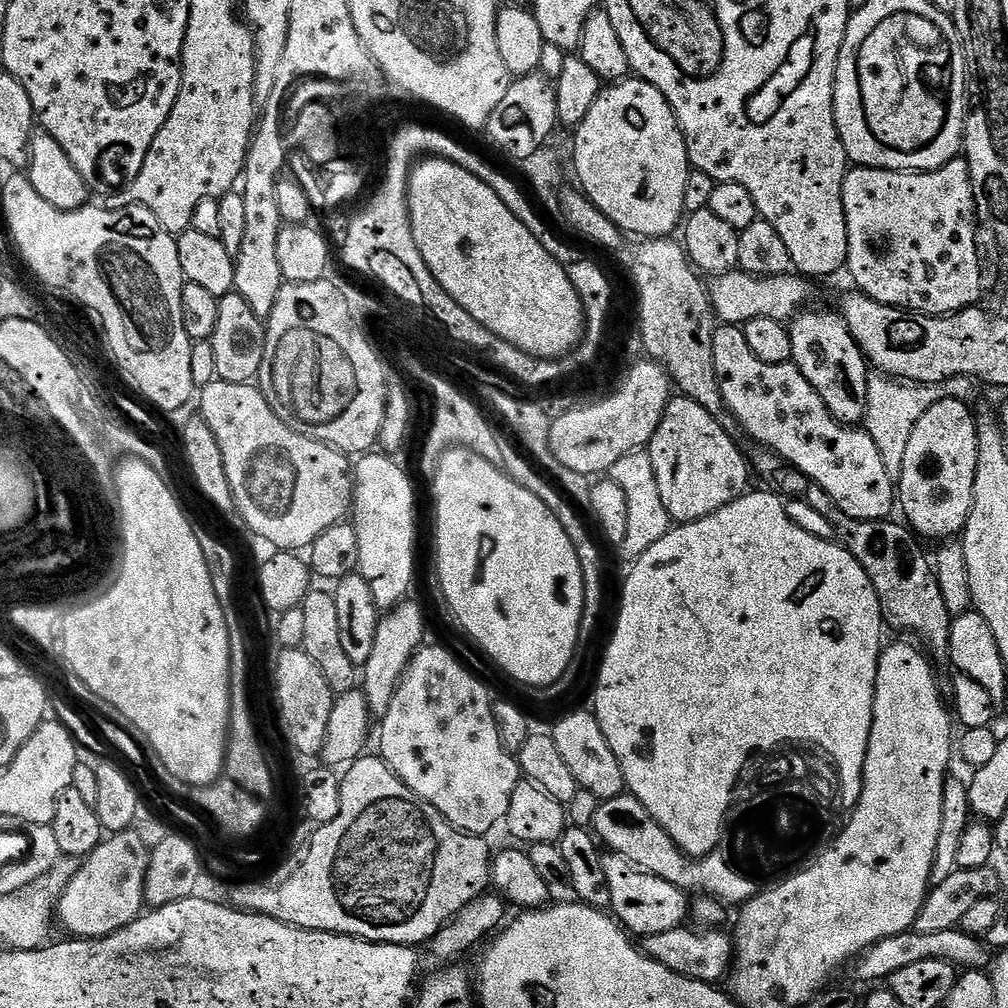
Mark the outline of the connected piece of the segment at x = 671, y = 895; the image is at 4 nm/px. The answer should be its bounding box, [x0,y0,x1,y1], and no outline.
[603,854,690,938]

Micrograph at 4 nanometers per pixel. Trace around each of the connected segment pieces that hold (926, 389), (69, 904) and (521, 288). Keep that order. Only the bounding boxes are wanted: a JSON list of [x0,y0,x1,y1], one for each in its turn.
[[862,374,973,482],[56,830,150,940],[406,160,586,360]]

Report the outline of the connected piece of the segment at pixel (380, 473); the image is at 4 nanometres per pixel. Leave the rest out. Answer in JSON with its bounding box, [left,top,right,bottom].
[350,450,416,610]

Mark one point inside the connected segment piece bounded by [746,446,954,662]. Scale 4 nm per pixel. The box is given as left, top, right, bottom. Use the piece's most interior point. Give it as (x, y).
(903, 576)

